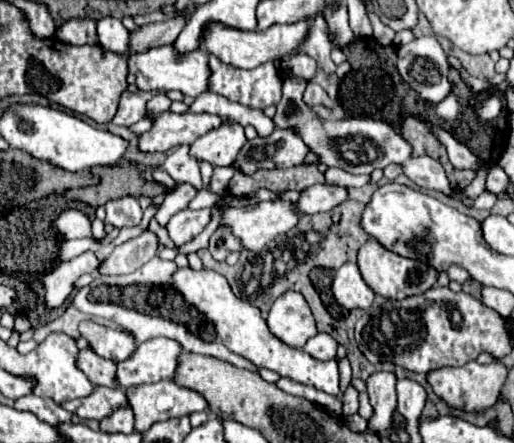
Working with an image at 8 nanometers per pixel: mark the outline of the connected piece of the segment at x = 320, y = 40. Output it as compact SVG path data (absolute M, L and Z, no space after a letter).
M317 16L315 18L315 24L313 24L313 28L311 28L311 32L309 32L309 36L305 38L305 42L301 44L301 48L299 48L299 52L303 52L303 54L309 54L315 62L317 62L317 66L327 74L327 76L331 76L331 74L335 74L335 64L333 64L333 60L331 60L331 42L329 42L329 38L327 38L327 28L325 28L325 20L323 20L323 16Z

